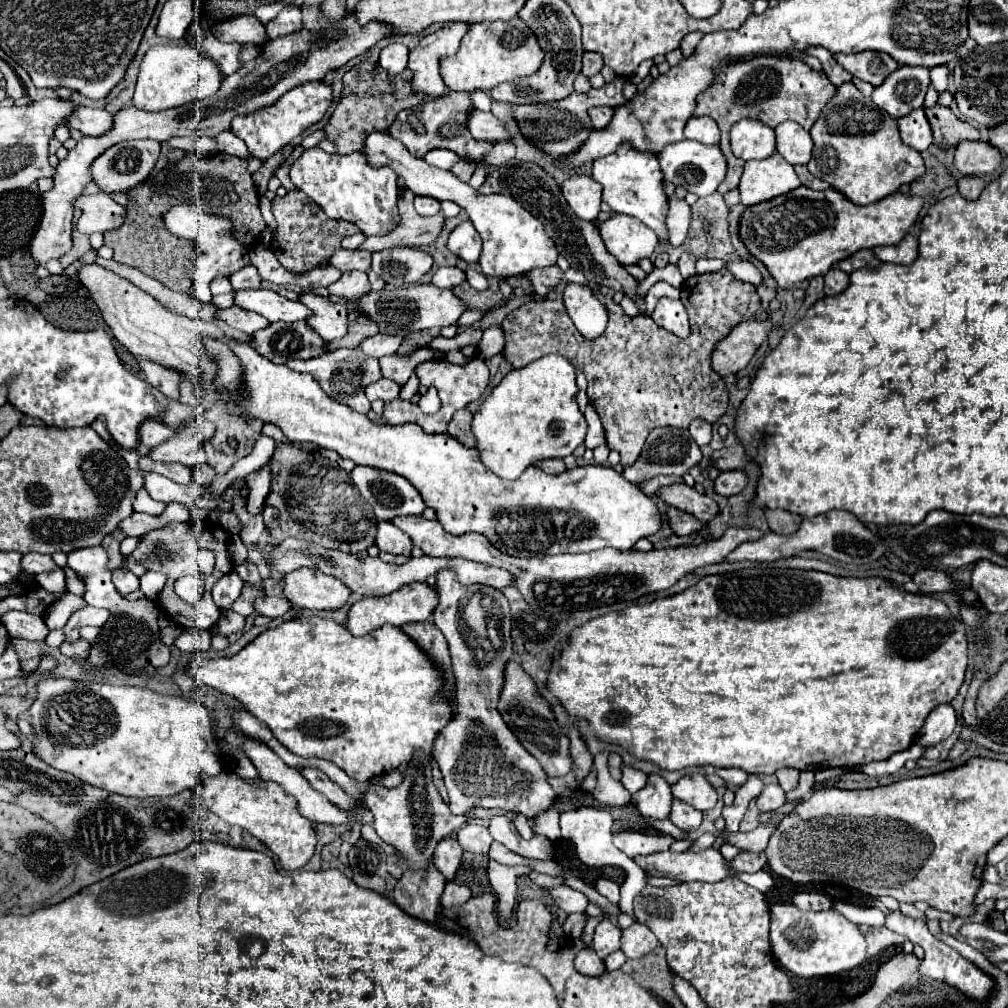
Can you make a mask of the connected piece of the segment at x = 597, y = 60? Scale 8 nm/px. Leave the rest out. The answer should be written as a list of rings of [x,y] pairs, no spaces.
[[[584,52],[584,66],[582,66],[582,74],[584,76],[594,76],[600,72],[602,68],[602,56],[598,52]]]

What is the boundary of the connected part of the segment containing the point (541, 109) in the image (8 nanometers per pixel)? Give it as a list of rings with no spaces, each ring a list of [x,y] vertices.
[[[616,76],[612,80],[612,84],[604,84],[600,90],[590,90],[586,94],[578,94],[578,92],[572,92],[570,96],[566,96],[564,100],[558,100],[558,102],[544,102],[544,104],[510,104],[512,106],[512,116],[514,120],[518,122],[518,128],[522,132],[524,138],[528,138],[536,148],[540,148],[542,152],[546,152],[548,156],[560,156],[560,154],[570,154],[570,150],[576,150],[590,134],[592,130],[592,122],[590,122],[590,116],[588,116],[588,108],[592,106],[610,106],[610,108],[616,108],[616,106],[622,106],[626,102],[626,98],[622,98],[622,80],[626,78],[620,78]]]

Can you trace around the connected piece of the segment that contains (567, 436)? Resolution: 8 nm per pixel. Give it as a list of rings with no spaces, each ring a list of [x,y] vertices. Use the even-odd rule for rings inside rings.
[[[546,354],[536,362],[526,364],[526,368],[508,372],[472,418],[472,436],[476,438],[476,450],[480,452],[482,464],[486,464],[486,468],[490,468],[496,476],[514,480],[528,466],[534,466],[540,460],[570,456],[586,436],[586,420],[576,404],[576,394],[574,366],[560,354]]]

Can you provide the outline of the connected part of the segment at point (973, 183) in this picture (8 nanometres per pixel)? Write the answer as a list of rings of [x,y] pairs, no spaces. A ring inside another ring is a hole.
[[[964,176],[958,180],[958,192],[966,200],[976,200],[982,194],[984,186],[986,182],[980,176]]]

